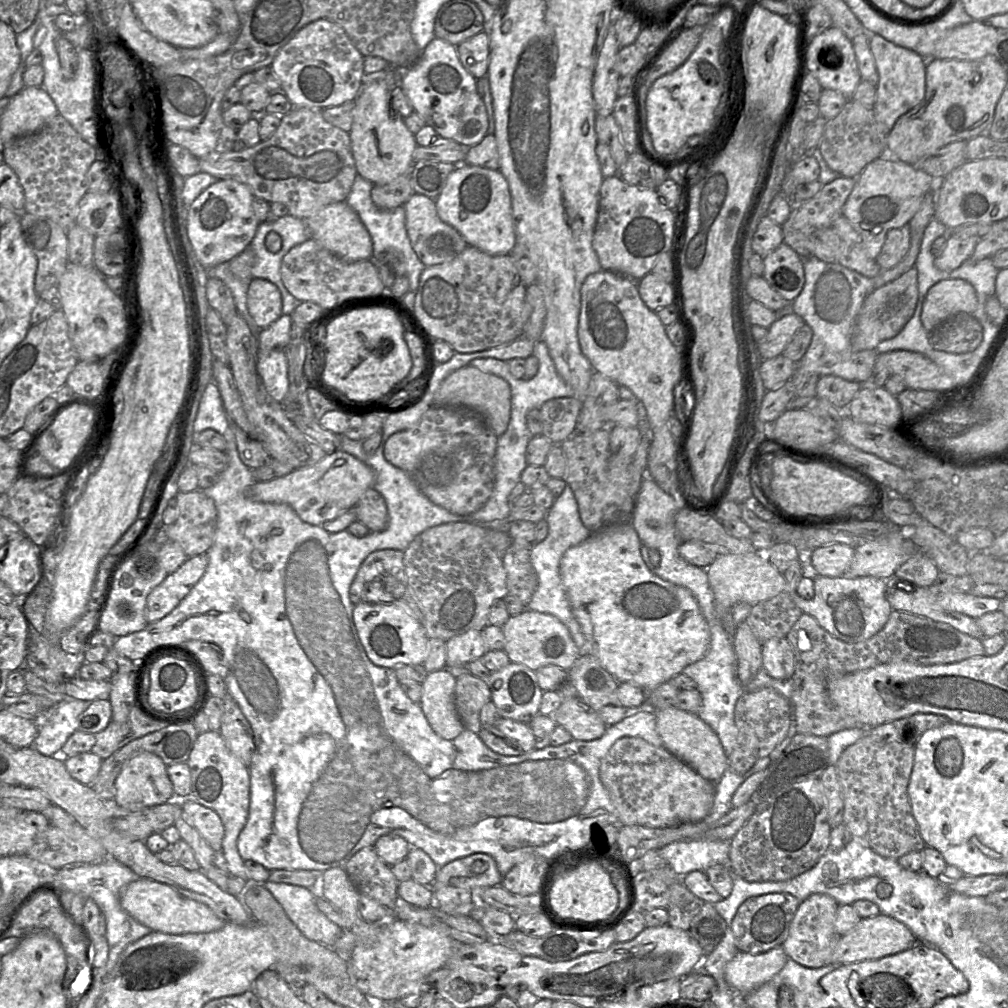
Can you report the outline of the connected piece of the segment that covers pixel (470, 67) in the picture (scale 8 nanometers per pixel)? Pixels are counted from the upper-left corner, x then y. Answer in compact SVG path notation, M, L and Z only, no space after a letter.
M484 32L462 42L457 48L463 67L476 79L487 75L489 65L489 36Z

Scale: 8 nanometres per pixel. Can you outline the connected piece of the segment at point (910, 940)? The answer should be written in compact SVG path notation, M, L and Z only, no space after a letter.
M879 913L877 916L862 918L846 935L838 938L832 955L832 964L848 964L879 959L910 948L918 941L902 922Z

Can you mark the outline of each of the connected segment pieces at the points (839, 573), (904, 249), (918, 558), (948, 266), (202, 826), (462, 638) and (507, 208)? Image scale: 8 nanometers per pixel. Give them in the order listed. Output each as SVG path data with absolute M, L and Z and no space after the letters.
M830 544L812 550L811 565L819 576L842 577L853 557L854 548L844 544Z
M909 224L891 229L887 235L881 252L876 258L881 269L890 269L897 265L908 253L911 244Z
M921 551L914 553L894 573L894 577L900 581L912 584L912 589L919 587L931 587L939 570L935 563Z
M948 234L942 254L934 260L935 266L946 273L957 269L971 258L978 240L977 237L959 237Z
M194 799L176 801L180 801L183 812L210 847L215 851L222 851L224 826L219 815Z
M472 629L446 641L447 666L467 665L486 652L483 631Z
M456 165L435 200L440 219L454 227L473 246L490 255L509 255L516 243L509 185L499 170Z

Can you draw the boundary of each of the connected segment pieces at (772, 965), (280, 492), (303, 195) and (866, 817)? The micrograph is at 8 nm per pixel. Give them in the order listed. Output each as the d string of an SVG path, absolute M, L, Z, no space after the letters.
M781 946L760 954L738 952L725 966L725 980L741 994L747 994L769 982L779 973L788 956Z
M336 450L312 466L295 469L271 481L254 483L245 490L245 496L256 502L287 504L304 522L321 526L343 512L353 510L366 490L373 488L374 481L375 473L367 464Z
M294 107L281 116L281 122L273 135L255 146L241 151L211 152L199 159L201 172L216 179L234 179L248 185L254 197L269 203L280 202L289 211L289 215L305 220L322 208L348 198L357 170L352 155L351 141L345 132L328 123L322 116L323 109Z
M866 733L848 746L835 764L842 787L843 824L852 837L885 858L898 860L926 846L908 797L914 754L915 746L877 742Z

